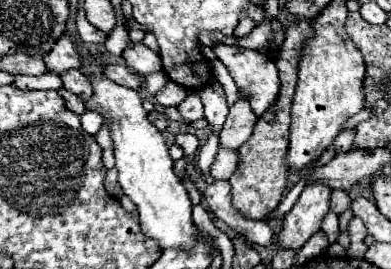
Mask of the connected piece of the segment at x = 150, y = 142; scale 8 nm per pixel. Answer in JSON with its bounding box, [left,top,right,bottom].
[83,58,197,250]

